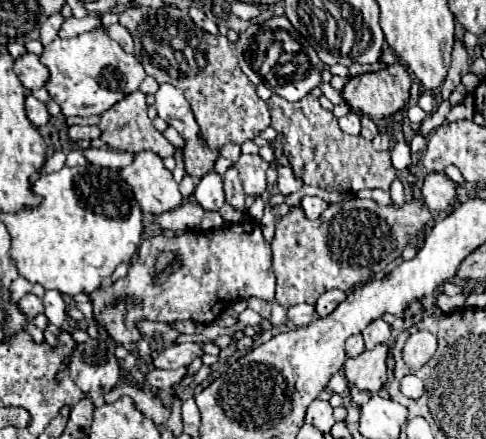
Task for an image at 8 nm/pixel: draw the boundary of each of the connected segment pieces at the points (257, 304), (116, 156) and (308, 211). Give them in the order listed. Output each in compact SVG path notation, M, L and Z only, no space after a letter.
M252 297L246 300L248 302L248 307L252 310L258 312L263 319L269 319L271 316L271 304L265 300Z
M89 147L82 150L82 154L92 164L106 166L106 168L116 168L116 170L126 168L134 160L134 152L120 152L120 150L109 150L106 148Z
M306 196L306 198L302 198L300 206L302 206L302 210L304 210L306 218L316 220L316 218L326 210L326 206L328 206L328 204L326 204L322 198L318 198L318 196Z

